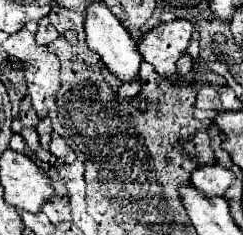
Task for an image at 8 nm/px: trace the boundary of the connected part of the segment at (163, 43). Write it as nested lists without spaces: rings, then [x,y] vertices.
[[[171,20],[149,30],[143,42],[139,42],[139,52],[143,60],[153,64],[153,68],[169,78],[175,74],[175,62],[187,52],[191,44],[191,22],[189,20]]]

